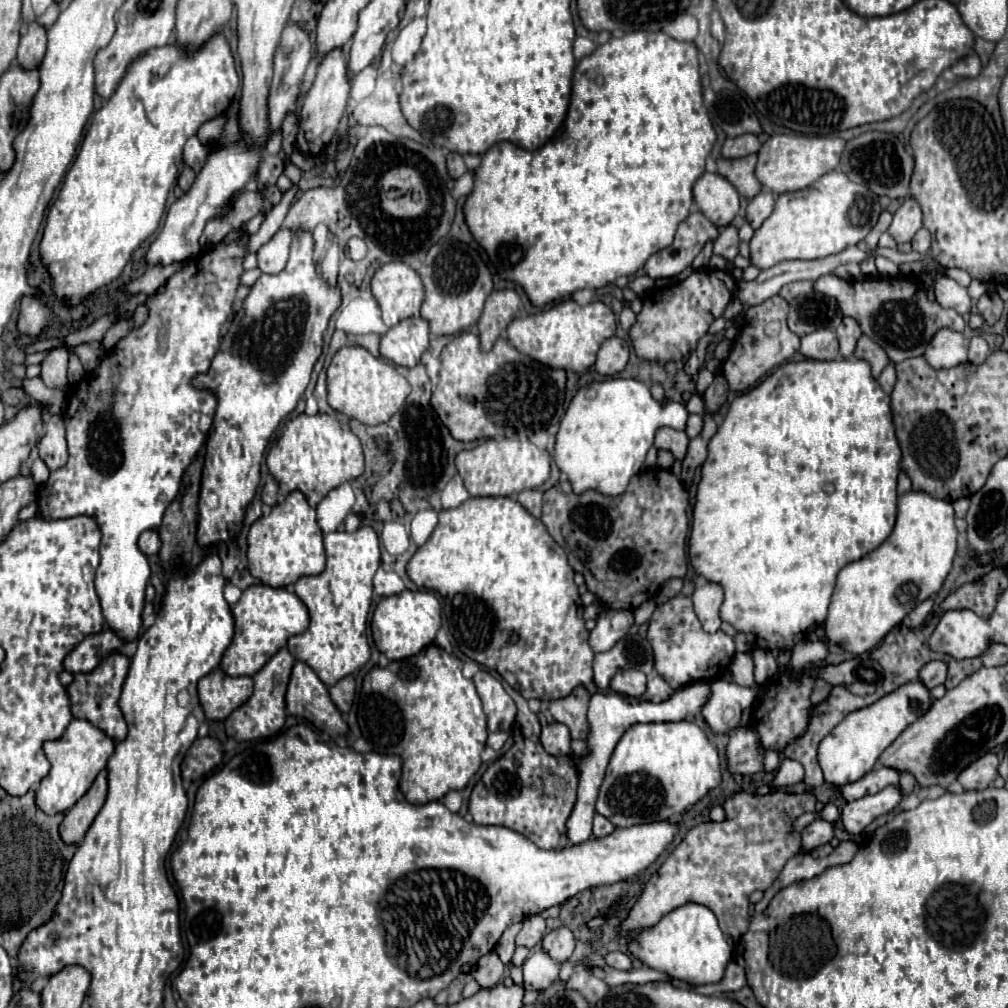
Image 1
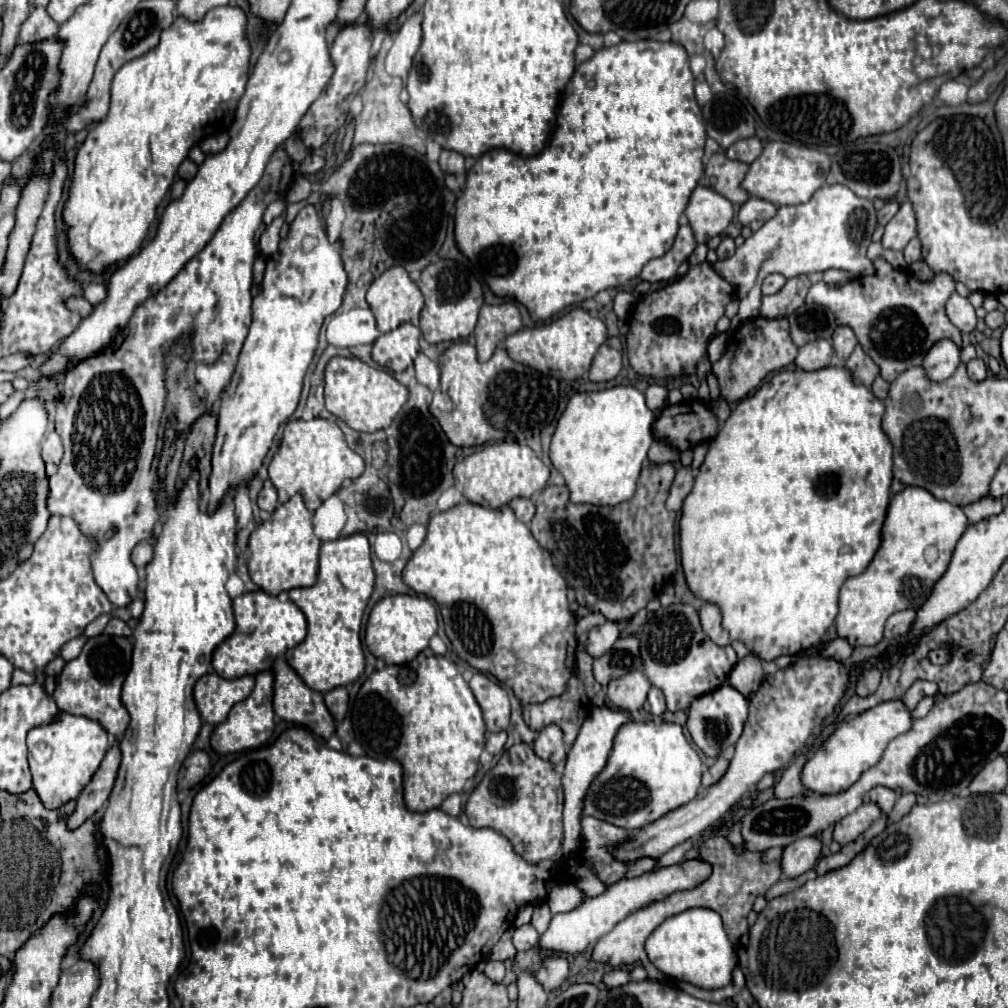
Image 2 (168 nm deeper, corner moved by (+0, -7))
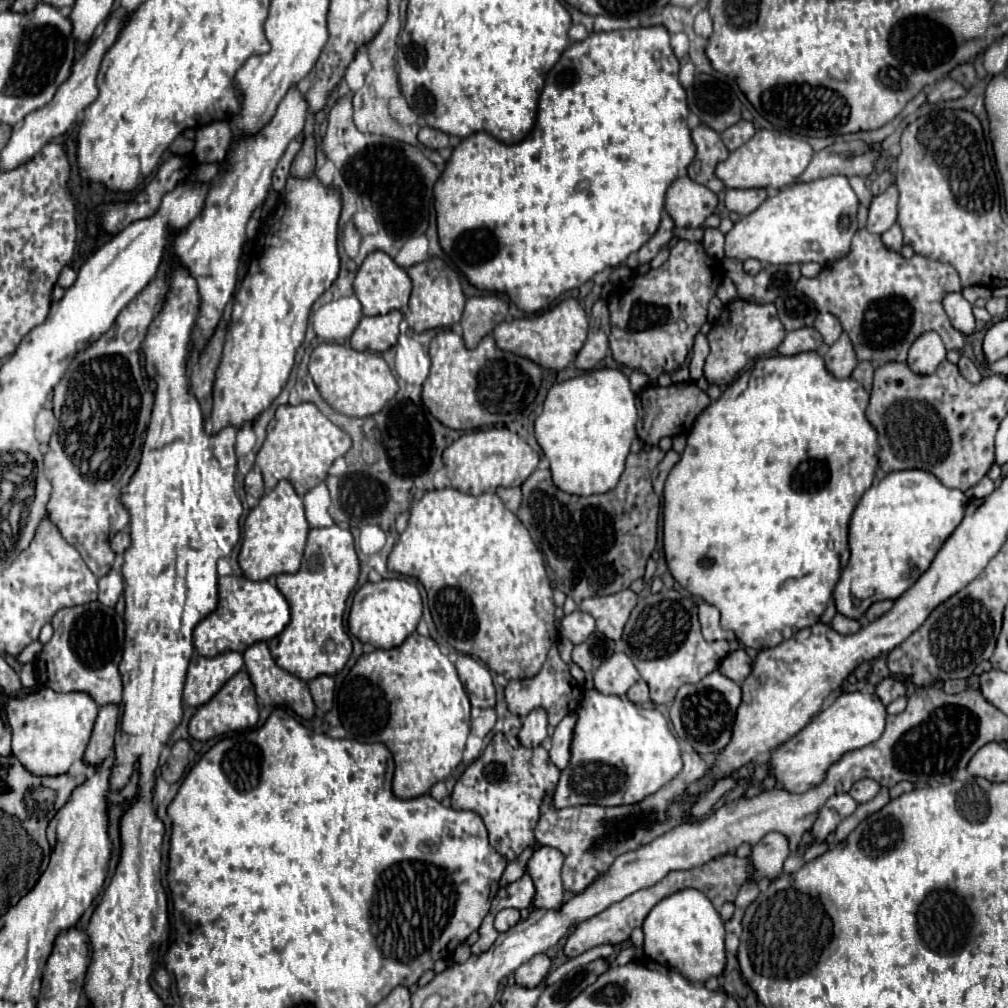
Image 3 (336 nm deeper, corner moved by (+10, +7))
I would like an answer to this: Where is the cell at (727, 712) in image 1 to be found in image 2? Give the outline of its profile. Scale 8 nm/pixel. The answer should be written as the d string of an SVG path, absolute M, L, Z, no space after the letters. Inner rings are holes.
M724 684L716 688L714 692L708 692L700 698L696 698L688 708L688 720L686 728L690 732L692 742L710 758L718 758L726 748L732 748L744 728L744 722L748 720L748 698L744 698L738 690Z

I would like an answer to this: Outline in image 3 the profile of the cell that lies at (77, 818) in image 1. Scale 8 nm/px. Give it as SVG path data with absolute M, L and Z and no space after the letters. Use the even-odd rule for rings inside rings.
M110 704L106 708L100 708L90 744L84 754L84 762L88 768L98 770L106 762L106 758L112 754L116 722L118 722L118 706Z

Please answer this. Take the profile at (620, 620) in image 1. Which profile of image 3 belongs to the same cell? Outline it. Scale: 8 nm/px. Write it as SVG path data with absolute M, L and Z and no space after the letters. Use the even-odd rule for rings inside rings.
M574 610L572 614L564 616L560 622L560 634L568 638L572 644L584 642L596 630L596 622L588 612Z

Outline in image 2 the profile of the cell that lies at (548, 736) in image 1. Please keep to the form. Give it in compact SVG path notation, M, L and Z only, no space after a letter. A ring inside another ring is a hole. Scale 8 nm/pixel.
M546 726L538 732L538 738L534 742L534 752L548 760L548 762L560 762L566 758L566 748L562 742L562 734L558 726Z

